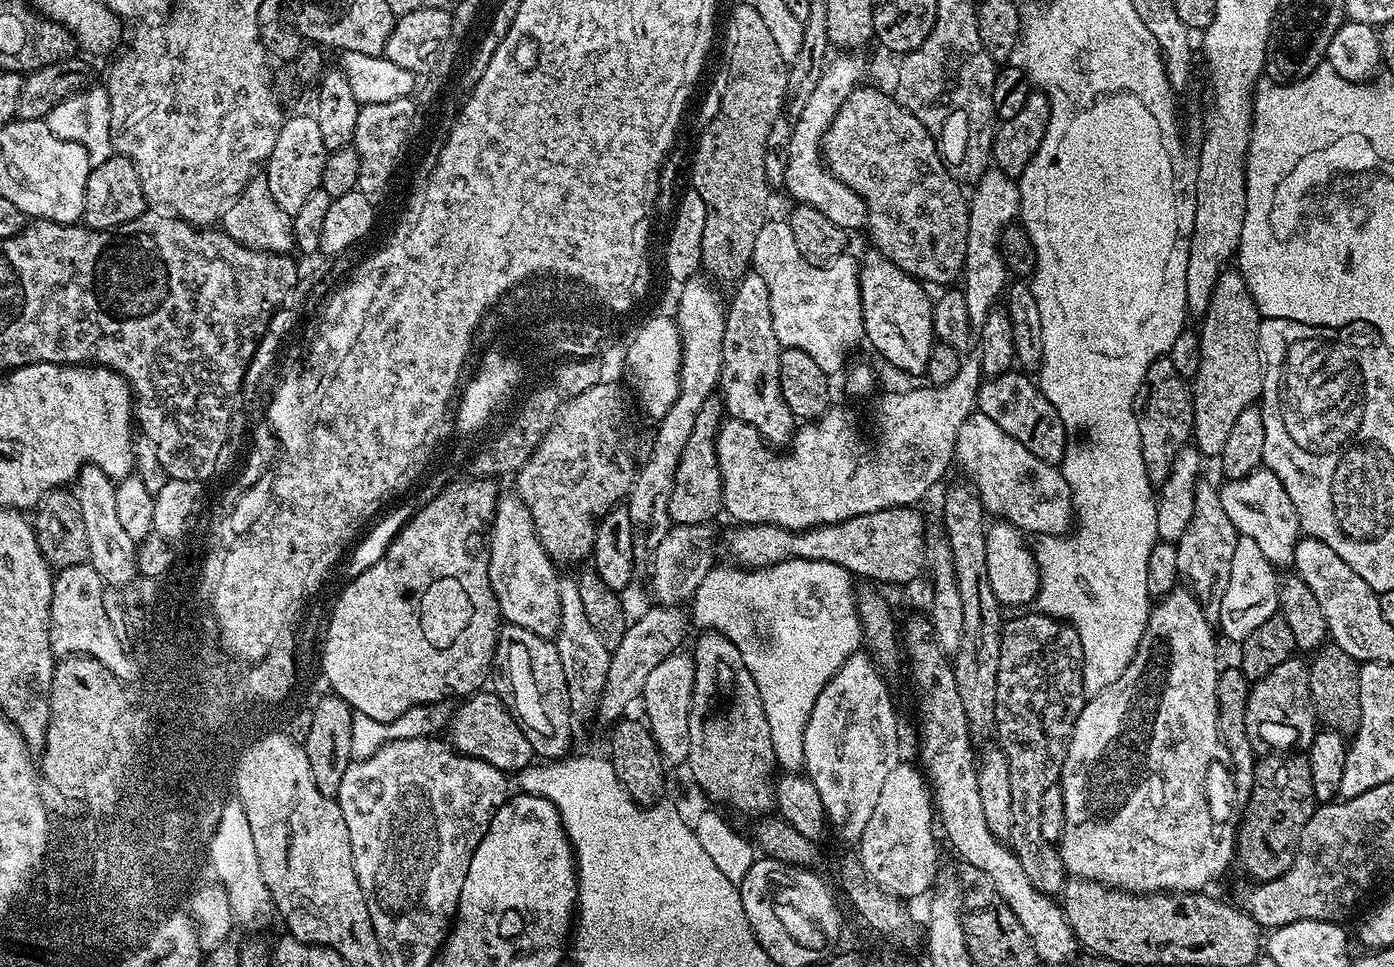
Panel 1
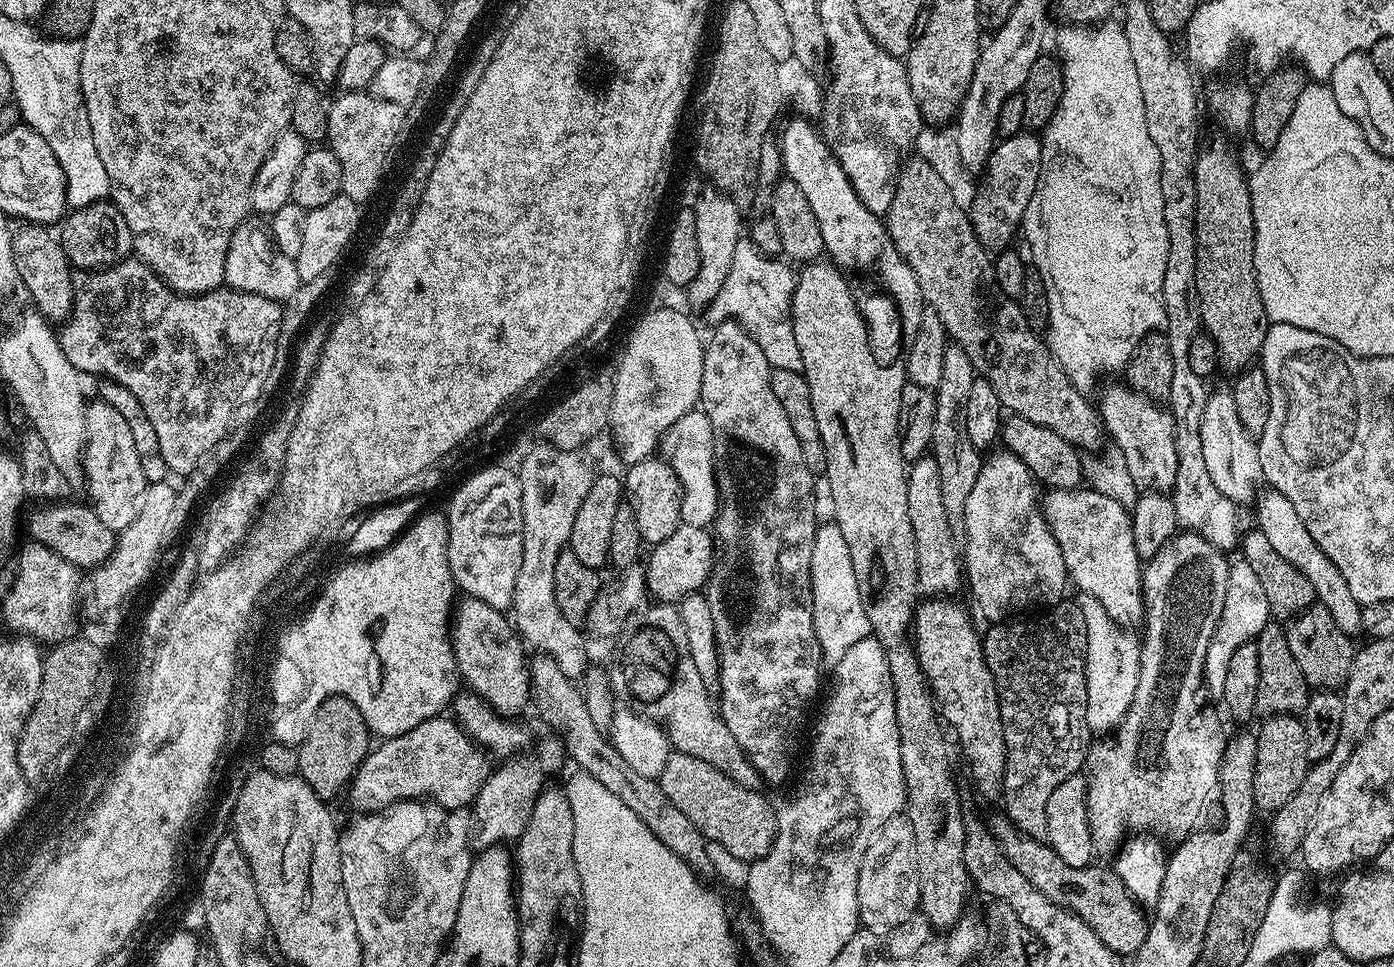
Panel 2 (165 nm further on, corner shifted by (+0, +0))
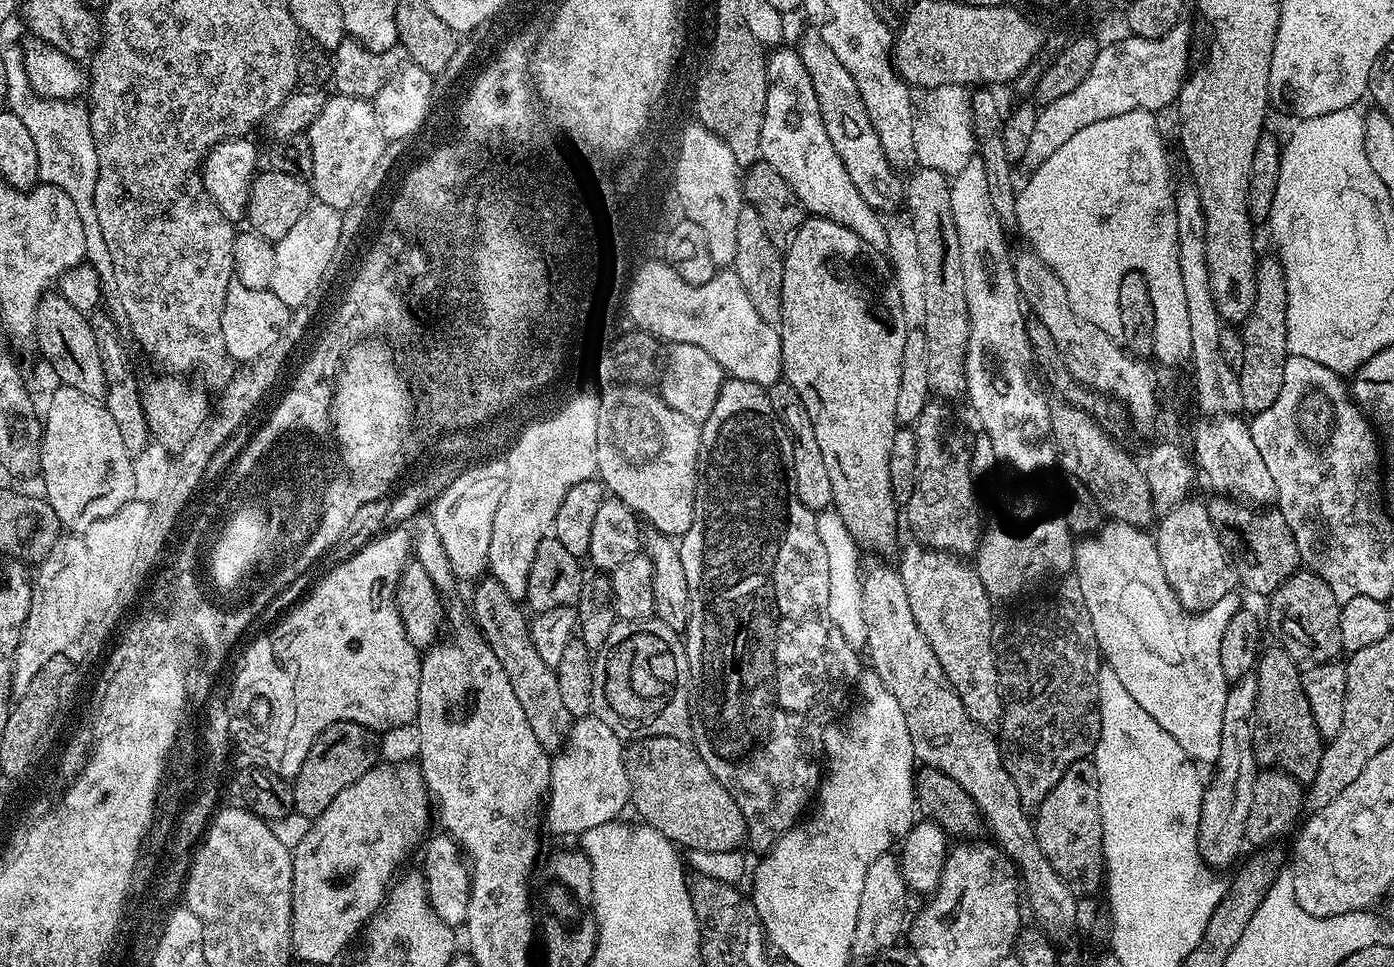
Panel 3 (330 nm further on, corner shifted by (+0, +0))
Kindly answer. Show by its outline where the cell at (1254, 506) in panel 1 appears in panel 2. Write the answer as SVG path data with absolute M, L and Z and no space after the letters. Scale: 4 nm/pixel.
M1225 386L1209 391L1206 410L1202 414L1202 454L1206 461L1206 471L1214 486L1226 494L1237 506L1251 505L1258 495L1264 480L1260 465L1260 449L1257 441L1244 431L1242 418L1234 410L1234 394L1231 387Z

